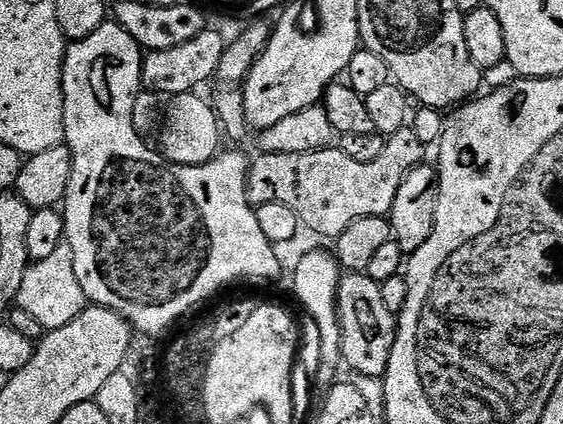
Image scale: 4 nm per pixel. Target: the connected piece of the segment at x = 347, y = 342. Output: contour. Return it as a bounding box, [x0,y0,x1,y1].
[337,272,398,379]

